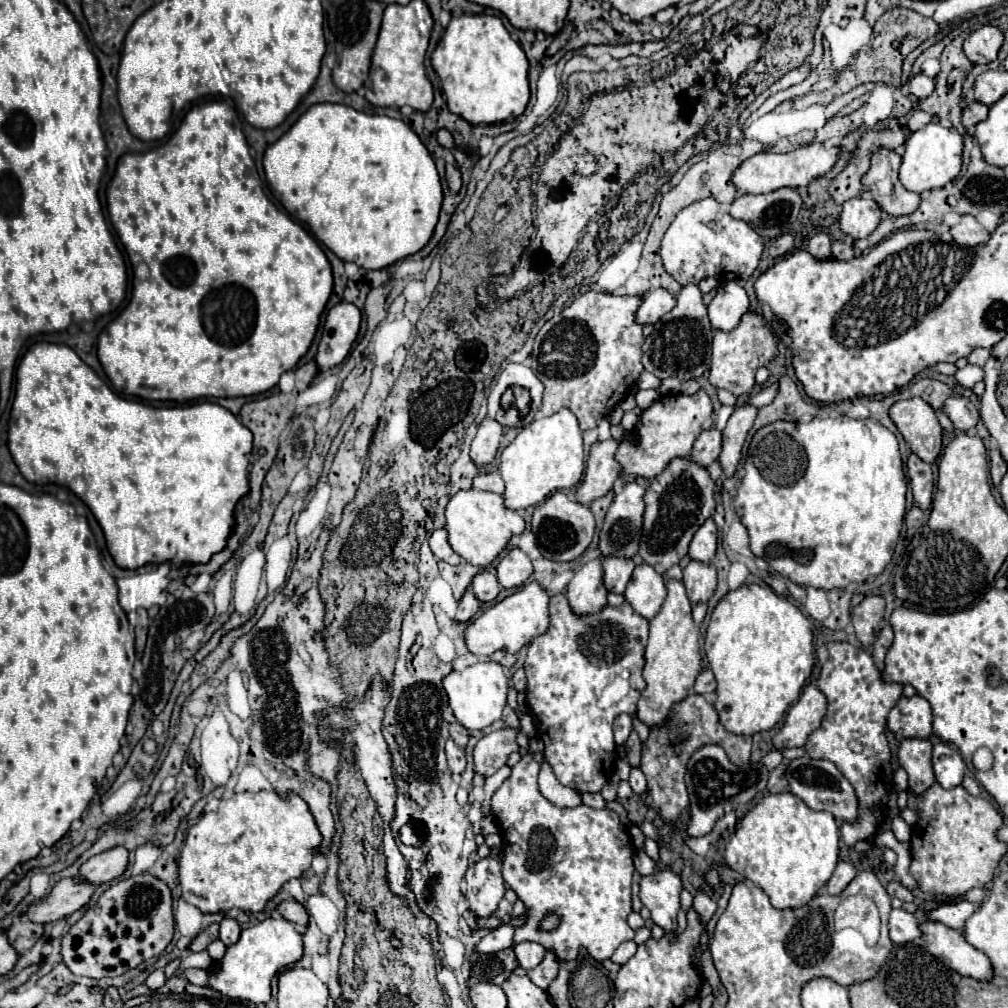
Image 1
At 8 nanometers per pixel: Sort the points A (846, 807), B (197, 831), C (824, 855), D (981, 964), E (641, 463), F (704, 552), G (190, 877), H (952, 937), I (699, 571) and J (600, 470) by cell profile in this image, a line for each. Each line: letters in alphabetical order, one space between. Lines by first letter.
A
B G
C
D H
E
F
I
J

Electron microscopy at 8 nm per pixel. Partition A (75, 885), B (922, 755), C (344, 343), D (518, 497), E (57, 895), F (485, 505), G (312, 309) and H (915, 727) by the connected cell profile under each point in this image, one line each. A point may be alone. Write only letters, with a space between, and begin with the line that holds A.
A E
B
C
D
F
G
H

